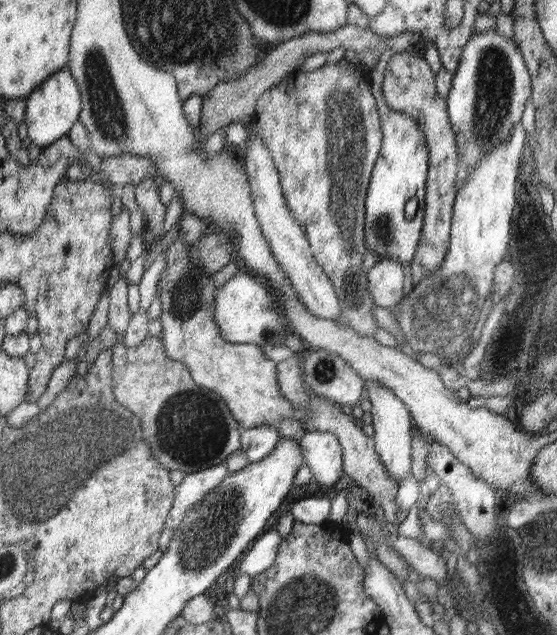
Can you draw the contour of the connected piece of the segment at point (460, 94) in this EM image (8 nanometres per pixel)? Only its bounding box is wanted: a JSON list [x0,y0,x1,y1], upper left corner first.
[446,30,531,172]

